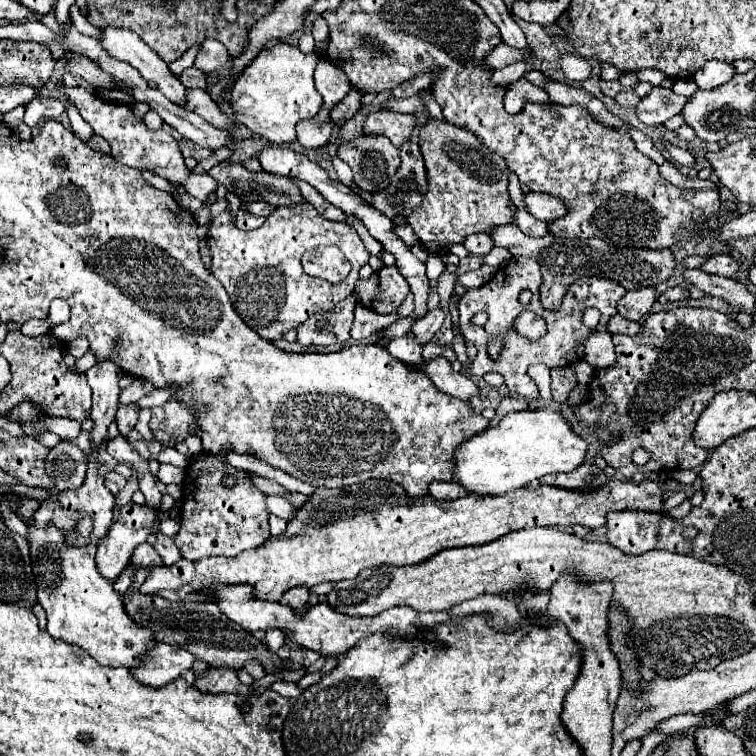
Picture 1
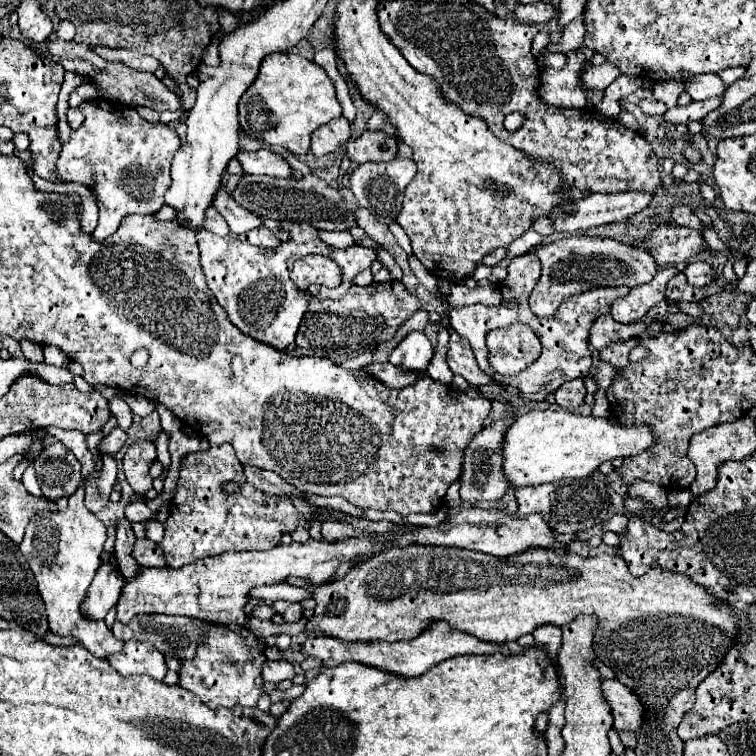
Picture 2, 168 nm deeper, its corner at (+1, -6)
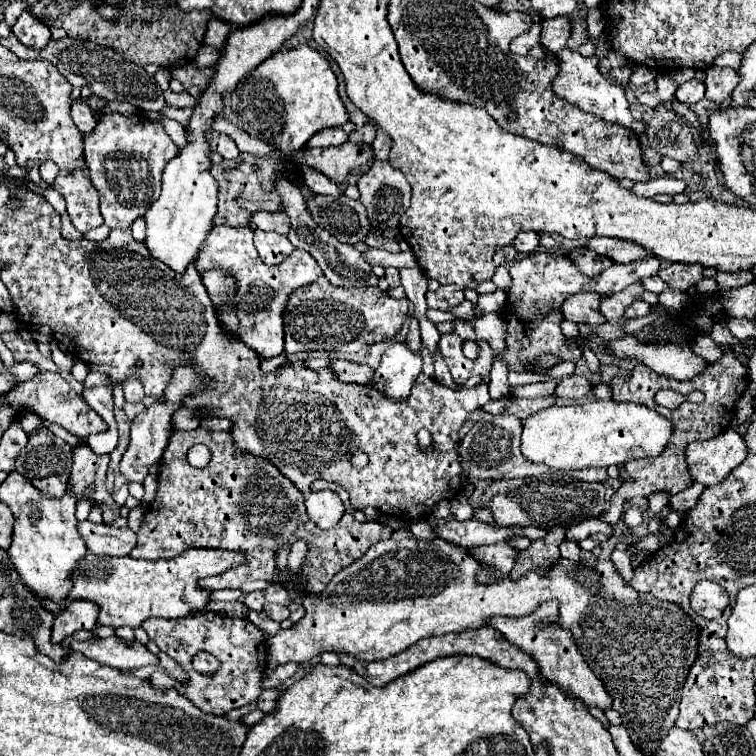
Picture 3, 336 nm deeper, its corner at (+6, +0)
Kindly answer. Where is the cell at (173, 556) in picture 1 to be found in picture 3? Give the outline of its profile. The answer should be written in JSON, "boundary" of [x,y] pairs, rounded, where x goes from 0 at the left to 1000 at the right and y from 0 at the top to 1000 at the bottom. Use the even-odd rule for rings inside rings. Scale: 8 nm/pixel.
{"boundary":[[[111,688],[103,690],[103,701],[116,730],[127,735],[169,735],[175,722],[180,722],[180,706],[172,698],[151,698]]]}

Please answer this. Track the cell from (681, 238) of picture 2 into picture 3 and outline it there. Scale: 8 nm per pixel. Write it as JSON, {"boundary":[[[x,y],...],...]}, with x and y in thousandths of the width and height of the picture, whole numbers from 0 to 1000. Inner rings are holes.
{"boundary":[[[783,315],[772,323],[772,328],[783,331],[794,339],[802,339],[817,349],[831,349],[831,347],[839,347],[849,339],[857,339],[857,333],[849,331],[847,325],[836,325],[836,320],[810,317],[810,315]]]}

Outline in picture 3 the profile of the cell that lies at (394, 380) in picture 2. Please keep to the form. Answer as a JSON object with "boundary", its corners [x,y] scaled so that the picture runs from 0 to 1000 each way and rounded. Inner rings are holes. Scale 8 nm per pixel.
{"boundary":[[[437,476],[434,487],[458,508],[492,508],[495,500],[495,492],[487,484],[460,476]]]}

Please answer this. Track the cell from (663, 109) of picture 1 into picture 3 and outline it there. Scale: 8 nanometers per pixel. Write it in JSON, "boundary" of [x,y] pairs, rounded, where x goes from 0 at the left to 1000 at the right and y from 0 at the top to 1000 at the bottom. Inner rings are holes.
{"boundary":[[[939,87],[934,93],[934,127],[952,138],[958,130],[963,130],[968,124],[968,119],[974,116],[976,108],[976,95],[971,90],[950,90],[950,87]]]}

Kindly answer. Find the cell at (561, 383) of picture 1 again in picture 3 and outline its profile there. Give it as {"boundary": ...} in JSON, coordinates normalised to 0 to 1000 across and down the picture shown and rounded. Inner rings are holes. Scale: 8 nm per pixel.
{"boundary":[[[751,497],[751,500],[738,505],[735,524],[757,526],[757,529],[770,529],[780,516],[783,516],[783,508],[772,497]]]}

